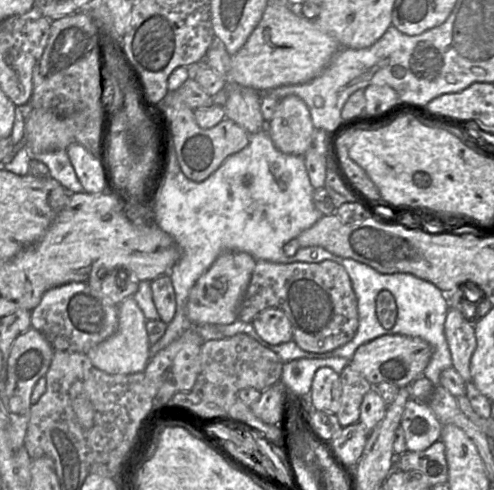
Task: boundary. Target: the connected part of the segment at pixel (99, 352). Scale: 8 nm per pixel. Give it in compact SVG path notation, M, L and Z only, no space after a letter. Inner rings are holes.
M133 298L124 300L118 307L118 326L113 335L91 348L87 357L99 370L107 374L134 374L143 372L150 360L150 344L142 310Z

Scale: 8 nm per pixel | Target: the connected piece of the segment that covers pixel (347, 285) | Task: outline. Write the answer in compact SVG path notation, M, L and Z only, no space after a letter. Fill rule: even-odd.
M331 260L289 264L257 261L238 310L238 319L251 322L267 308L281 309L293 327L293 340L304 351L330 352L351 341L358 329L357 298L345 268Z

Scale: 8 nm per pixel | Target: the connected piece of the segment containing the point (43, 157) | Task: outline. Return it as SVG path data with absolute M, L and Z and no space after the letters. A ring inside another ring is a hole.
M66 150L31 153L31 159L44 163L49 169L49 176L58 181L69 192L84 192Z

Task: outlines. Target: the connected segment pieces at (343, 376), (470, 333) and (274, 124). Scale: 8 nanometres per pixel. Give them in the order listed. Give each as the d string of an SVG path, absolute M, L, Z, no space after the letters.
M350 365L340 374L340 381L342 393L336 416L341 427L346 427L359 422L363 397L373 386Z
M449 307L444 333L451 353L452 366L465 382L471 382L470 361L477 346L474 324L459 310Z
M296 95L279 101L266 130L277 150L294 156L306 154L315 132L307 105Z

